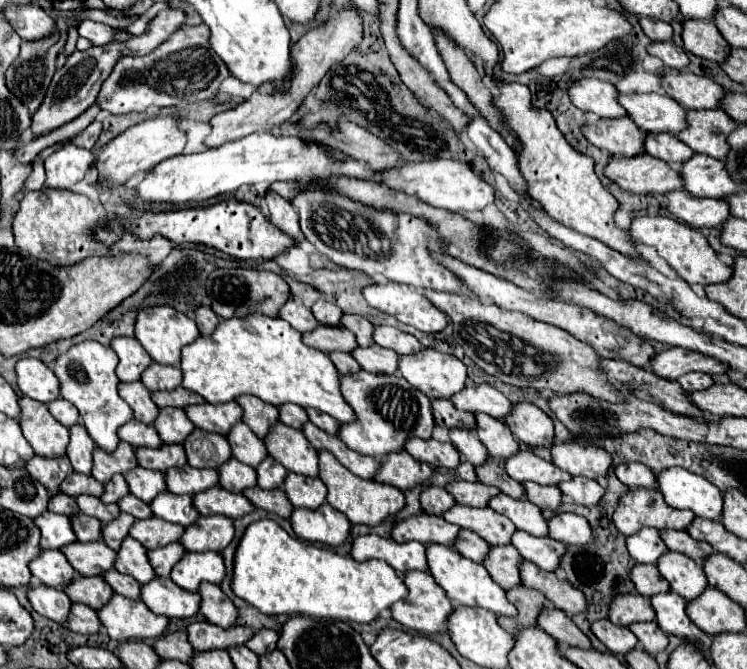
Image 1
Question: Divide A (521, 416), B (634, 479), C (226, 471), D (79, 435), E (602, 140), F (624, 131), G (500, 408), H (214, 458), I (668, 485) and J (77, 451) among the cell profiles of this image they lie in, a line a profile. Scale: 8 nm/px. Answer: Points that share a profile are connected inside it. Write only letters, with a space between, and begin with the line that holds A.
A
B
C
D J
E F
G
H
I

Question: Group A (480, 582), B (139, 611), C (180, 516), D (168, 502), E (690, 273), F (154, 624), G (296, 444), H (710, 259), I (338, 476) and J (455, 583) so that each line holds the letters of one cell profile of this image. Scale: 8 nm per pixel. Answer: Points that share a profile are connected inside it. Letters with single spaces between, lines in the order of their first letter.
A J
B F
C D
E H
G
I

